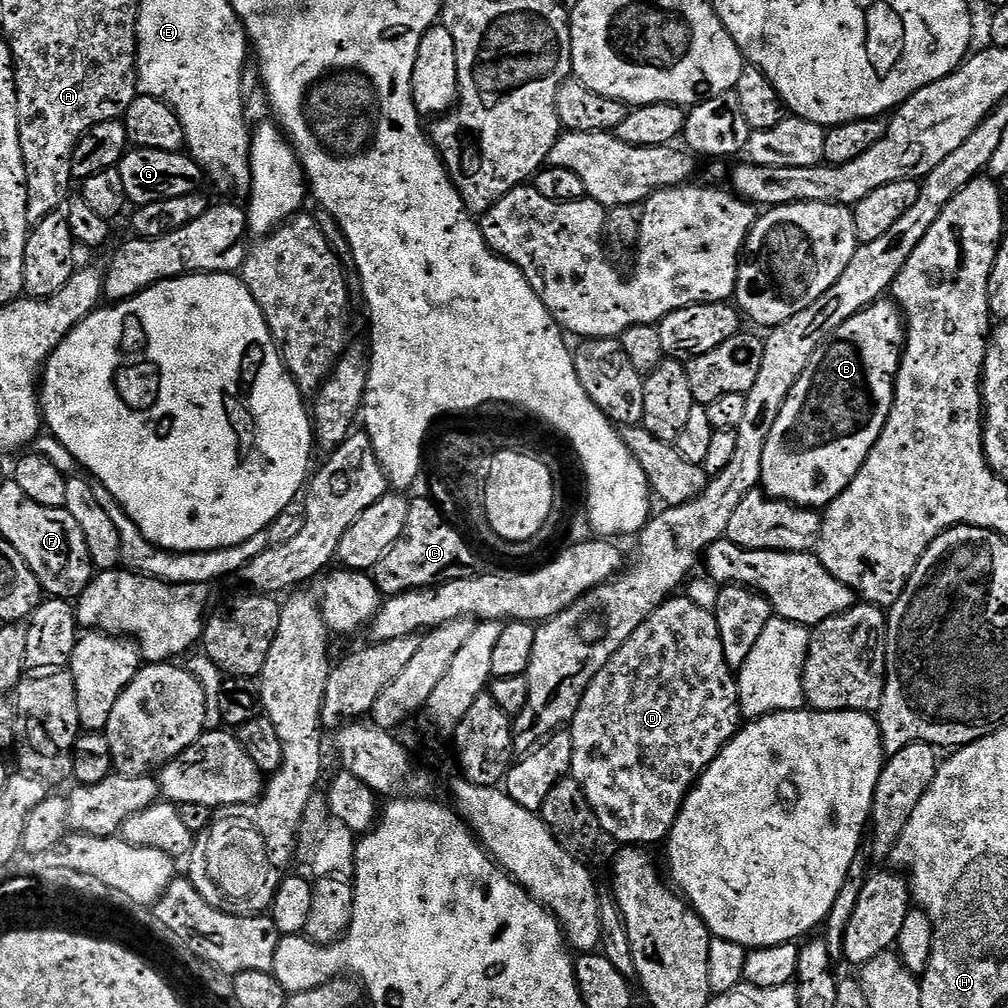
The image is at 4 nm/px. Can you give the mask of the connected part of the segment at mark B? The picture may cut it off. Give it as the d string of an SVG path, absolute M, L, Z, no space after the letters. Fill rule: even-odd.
M881 298L854 314L854 318L842 322L838 330L820 343L818 350L814 350L814 358L810 358L798 382L794 382L794 390L790 390L782 414L778 414L778 422L774 422L774 430L770 430L770 438L766 440L760 475L760 488L766 495L800 508L823 510L842 494L842 490L846 490L846 486L850 486L874 442L878 442L886 418L890 418L905 335L906 321L899 304Z

